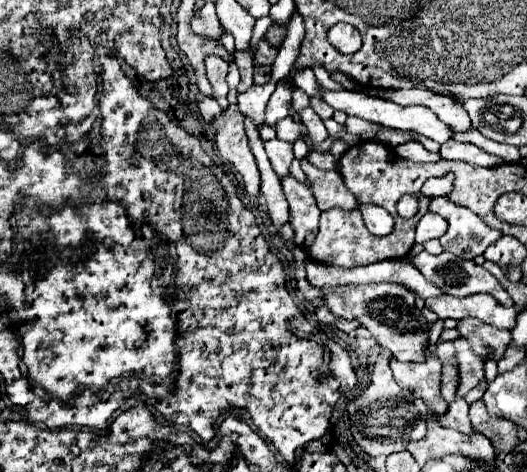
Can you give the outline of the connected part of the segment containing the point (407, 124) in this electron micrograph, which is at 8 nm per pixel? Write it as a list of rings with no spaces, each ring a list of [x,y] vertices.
[[[321,88],[321,94],[329,106],[345,112],[347,116],[357,116],[357,118],[363,118],[363,120],[369,120],[369,122],[375,122],[375,124],[381,124],[387,128],[395,128],[395,130],[413,130],[413,132],[419,132],[421,136],[435,140],[437,144],[445,144],[453,134],[453,130],[447,124],[443,124],[427,106],[399,106],[395,102],[375,98],[375,96],[369,96],[365,92],[357,92],[357,90],[329,92],[329,90]]]

